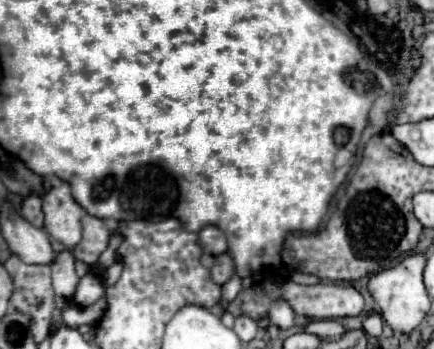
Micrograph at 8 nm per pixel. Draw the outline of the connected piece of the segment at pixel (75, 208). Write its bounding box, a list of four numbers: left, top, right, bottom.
[43,182,83,248]

